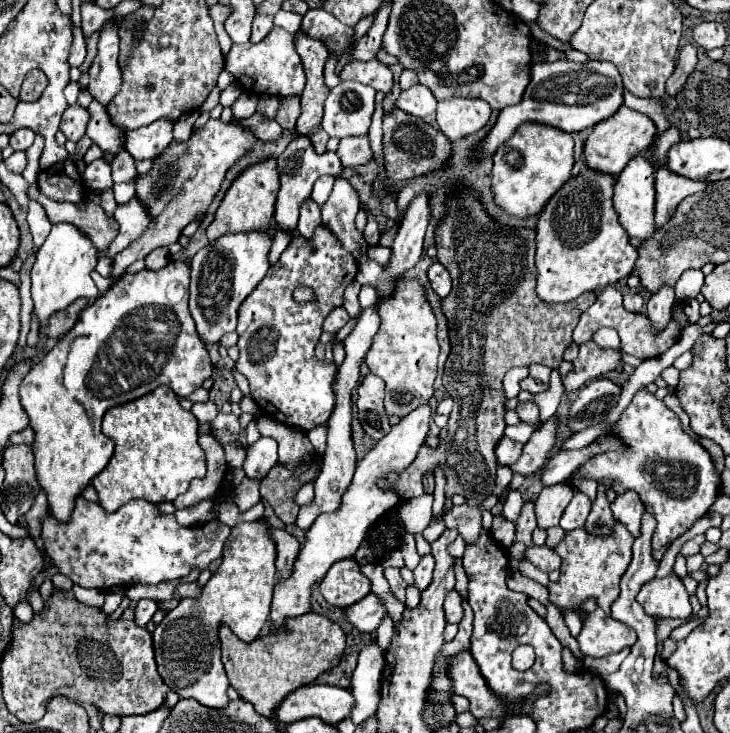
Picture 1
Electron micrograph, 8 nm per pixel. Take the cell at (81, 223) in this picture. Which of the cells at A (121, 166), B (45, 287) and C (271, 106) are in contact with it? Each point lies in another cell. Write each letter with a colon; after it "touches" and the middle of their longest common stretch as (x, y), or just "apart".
A: apart
B: touches (79, 231)
C: apart

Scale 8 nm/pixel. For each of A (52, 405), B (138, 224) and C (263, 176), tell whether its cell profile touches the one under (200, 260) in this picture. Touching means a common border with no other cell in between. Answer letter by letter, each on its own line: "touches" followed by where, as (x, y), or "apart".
A: touches (189, 308)
B: apart
C: touches (242, 232)

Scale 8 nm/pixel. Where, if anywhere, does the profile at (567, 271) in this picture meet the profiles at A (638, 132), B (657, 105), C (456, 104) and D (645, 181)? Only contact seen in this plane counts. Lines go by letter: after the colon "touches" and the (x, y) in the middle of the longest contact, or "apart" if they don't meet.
A: touches (601, 172)
B: apart
C: apart
D: touches (615, 210)

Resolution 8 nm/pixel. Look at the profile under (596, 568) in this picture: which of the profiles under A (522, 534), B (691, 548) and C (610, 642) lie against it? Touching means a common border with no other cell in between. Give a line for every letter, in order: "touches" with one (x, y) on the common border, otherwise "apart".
A: apart
B: apart
C: touches (603, 611)

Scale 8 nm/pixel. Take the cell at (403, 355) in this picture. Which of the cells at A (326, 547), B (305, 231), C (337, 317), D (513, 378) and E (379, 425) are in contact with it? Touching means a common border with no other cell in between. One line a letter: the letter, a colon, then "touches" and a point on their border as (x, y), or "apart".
A: touches (414, 409)
B: apart
C: apart
D: apart
E: touches (384, 391)

